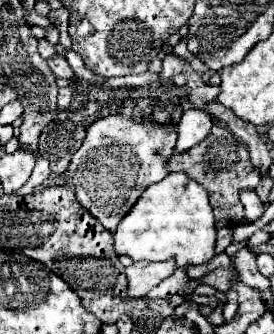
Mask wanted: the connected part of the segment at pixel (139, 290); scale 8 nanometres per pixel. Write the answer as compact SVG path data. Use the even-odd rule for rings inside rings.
M133 262L125 268L127 274L127 296L141 298L151 288L159 286L165 278L175 272L175 262Z

